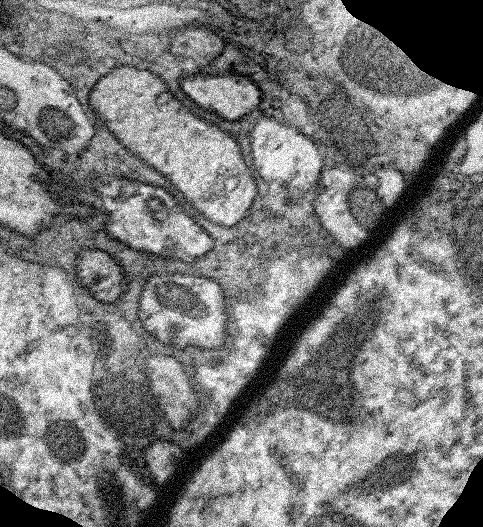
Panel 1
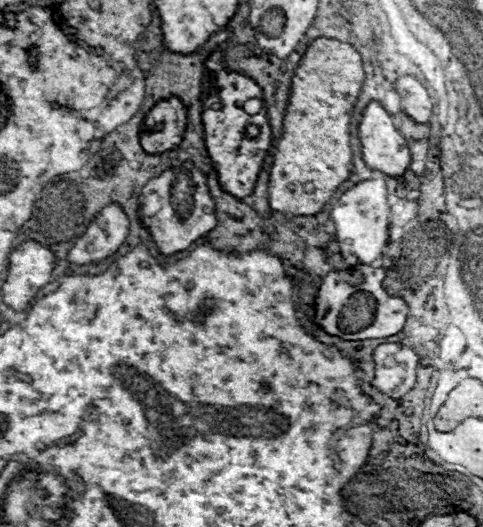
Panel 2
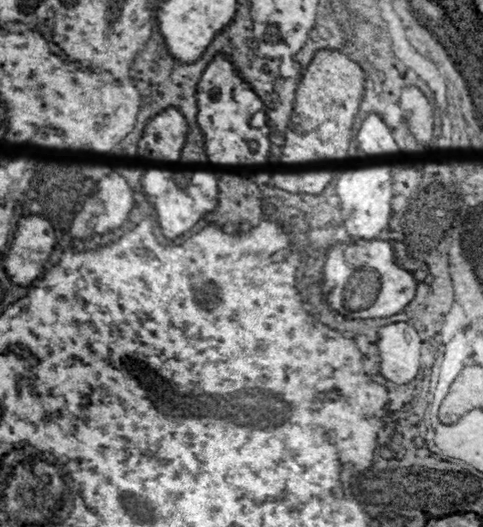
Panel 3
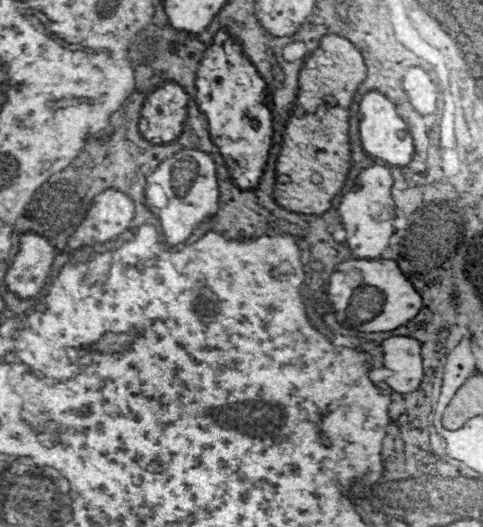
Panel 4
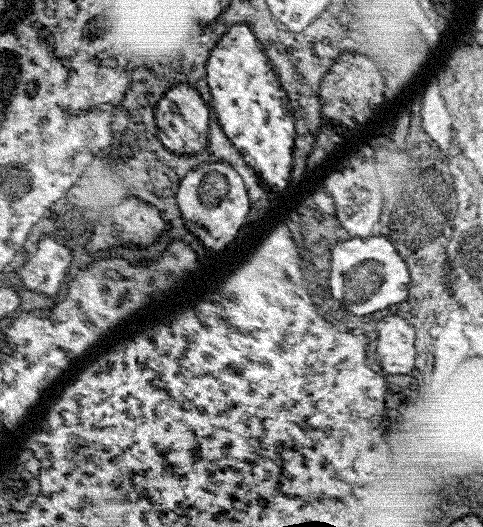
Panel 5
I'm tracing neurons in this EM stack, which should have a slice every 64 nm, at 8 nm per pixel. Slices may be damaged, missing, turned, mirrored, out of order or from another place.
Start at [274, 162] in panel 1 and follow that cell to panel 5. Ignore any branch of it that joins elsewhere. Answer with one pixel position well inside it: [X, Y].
[359, 195]

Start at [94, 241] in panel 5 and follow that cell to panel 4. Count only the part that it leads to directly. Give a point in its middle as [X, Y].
[110, 216]

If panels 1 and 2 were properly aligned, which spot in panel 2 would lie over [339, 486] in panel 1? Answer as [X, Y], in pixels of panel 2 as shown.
[94, 476]

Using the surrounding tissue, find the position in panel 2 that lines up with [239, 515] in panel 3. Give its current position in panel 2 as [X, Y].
[239, 525]

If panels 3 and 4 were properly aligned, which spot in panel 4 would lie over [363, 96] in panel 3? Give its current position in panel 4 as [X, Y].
[364, 80]

